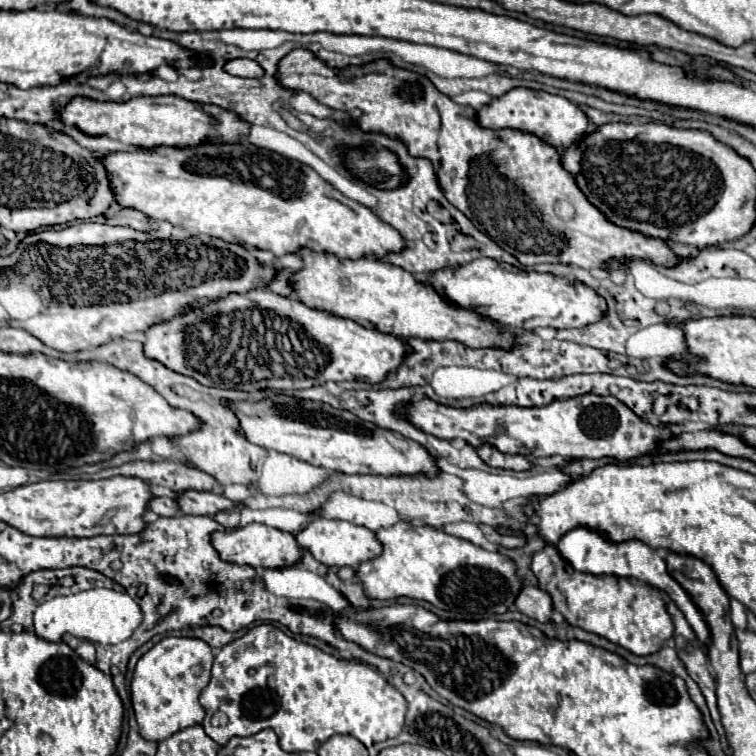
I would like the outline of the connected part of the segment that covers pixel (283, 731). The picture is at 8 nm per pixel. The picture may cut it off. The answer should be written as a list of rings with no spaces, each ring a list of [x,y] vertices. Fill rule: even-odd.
[[[262,623],[246,631],[240,639],[224,645],[212,665],[210,685],[200,695],[200,705],[206,711],[204,731],[218,745],[226,745],[232,737],[248,737],[262,729],[274,729],[280,737],[280,747],[284,751],[316,751],[328,737],[344,733],[362,741],[366,747],[398,737],[404,727],[404,715],[408,709],[402,693],[390,685],[374,667],[366,663],[350,663],[334,655],[320,651],[308,643],[288,637],[284,631],[270,623]],[[222,711],[228,717],[226,725],[214,727],[210,723],[212,713]]]

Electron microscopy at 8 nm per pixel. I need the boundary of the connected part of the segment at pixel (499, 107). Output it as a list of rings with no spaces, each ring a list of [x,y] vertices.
[[[512,89],[506,95],[492,99],[488,107],[478,111],[478,123],[482,127],[490,129],[520,129],[520,131],[530,131],[538,135],[542,141],[554,145],[556,149],[566,149],[578,143],[582,137],[588,135],[588,125],[590,121],[586,119],[584,111],[570,103],[566,97],[558,95],[548,95],[544,91],[534,91],[534,89]]]

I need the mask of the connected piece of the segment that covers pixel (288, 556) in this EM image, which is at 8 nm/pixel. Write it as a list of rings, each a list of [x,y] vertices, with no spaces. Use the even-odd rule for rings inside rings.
[[[250,523],[244,527],[236,527],[232,531],[214,531],[210,537],[212,547],[218,551],[222,561],[250,567],[266,567],[266,569],[282,569],[300,561],[300,547],[290,533],[282,533],[274,527],[262,523]]]

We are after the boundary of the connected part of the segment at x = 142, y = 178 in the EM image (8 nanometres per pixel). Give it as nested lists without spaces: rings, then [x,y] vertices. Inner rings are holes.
[[[202,143],[198,147],[158,147],[150,153],[112,153],[104,157],[104,165],[110,177],[110,185],[116,193],[116,201],[124,207],[138,209],[152,219],[166,219],[172,225],[186,229],[192,235],[220,237],[228,243],[250,245],[256,249],[272,251],[276,257],[288,253],[298,253],[308,247],[320,253],[332,253],[340,259],[360,259],[360,257],[384,257],[388,253],[398,253],[406,247],[406,241],[394,227],[382,223],[378,215],[366,205],[348,199],[330,183],[326,183],[312,167],[286,159],[274,151],[260,149],[252,143],[236,145],[216,145]],[[356,203],[356,209],[350,207]]]

